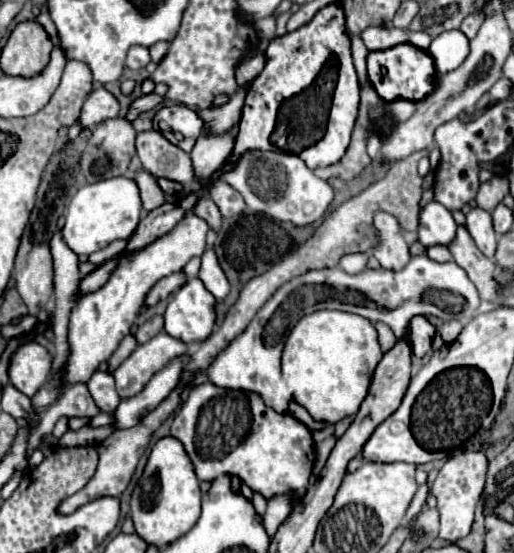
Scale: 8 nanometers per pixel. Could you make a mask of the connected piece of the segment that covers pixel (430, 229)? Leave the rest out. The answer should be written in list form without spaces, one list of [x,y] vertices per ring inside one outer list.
[[[431,201],[423,211],[419,219],[419,243],[425,247],[433,245],[451,245],[451,239],[455,239],[457,223],[453,221],[451,211],[447,211],[441,203]]]

